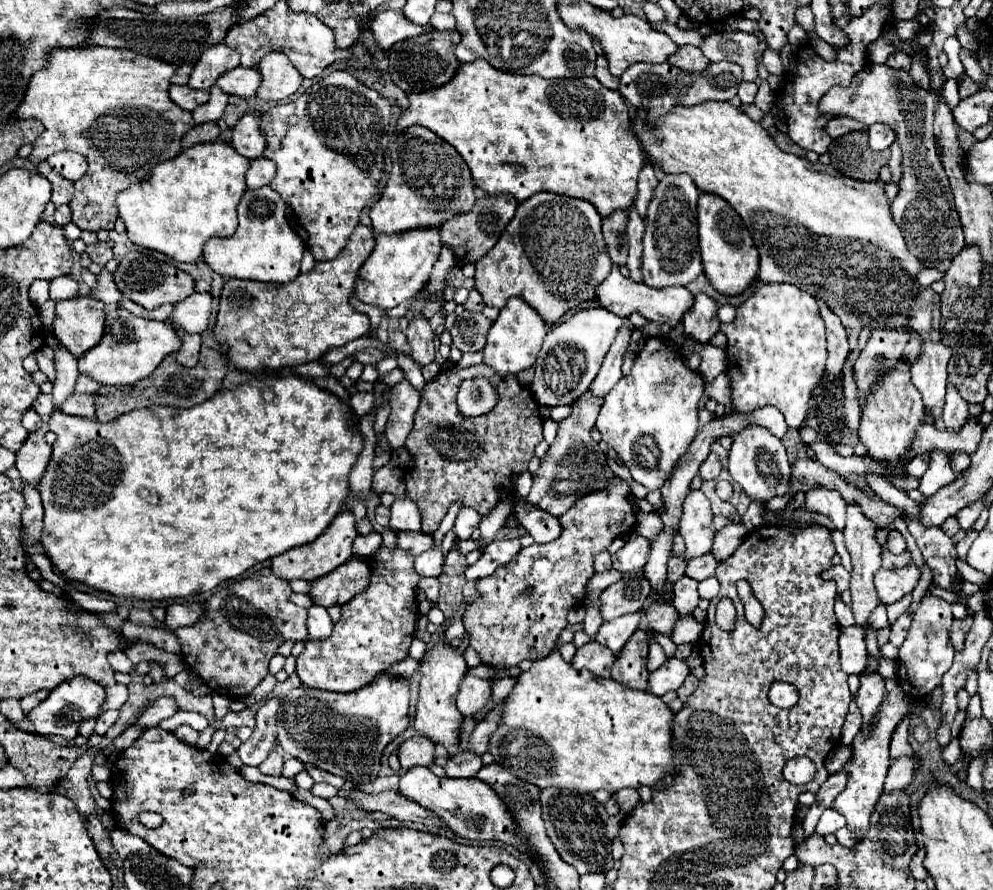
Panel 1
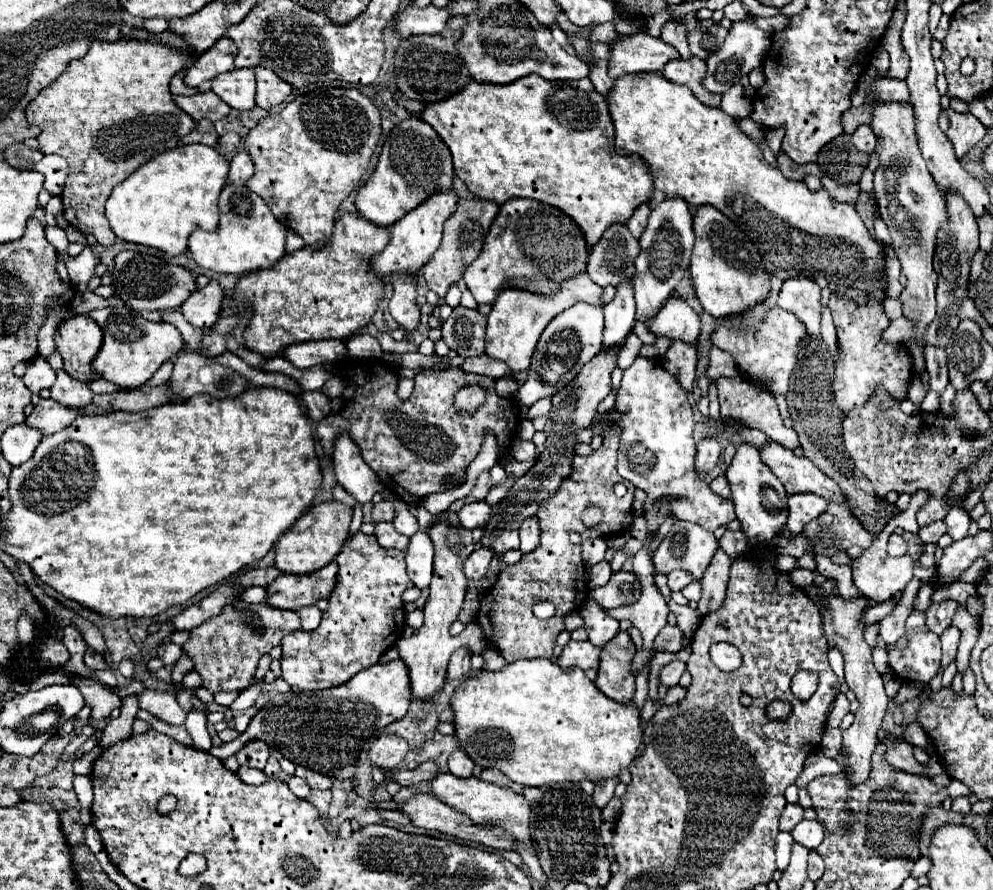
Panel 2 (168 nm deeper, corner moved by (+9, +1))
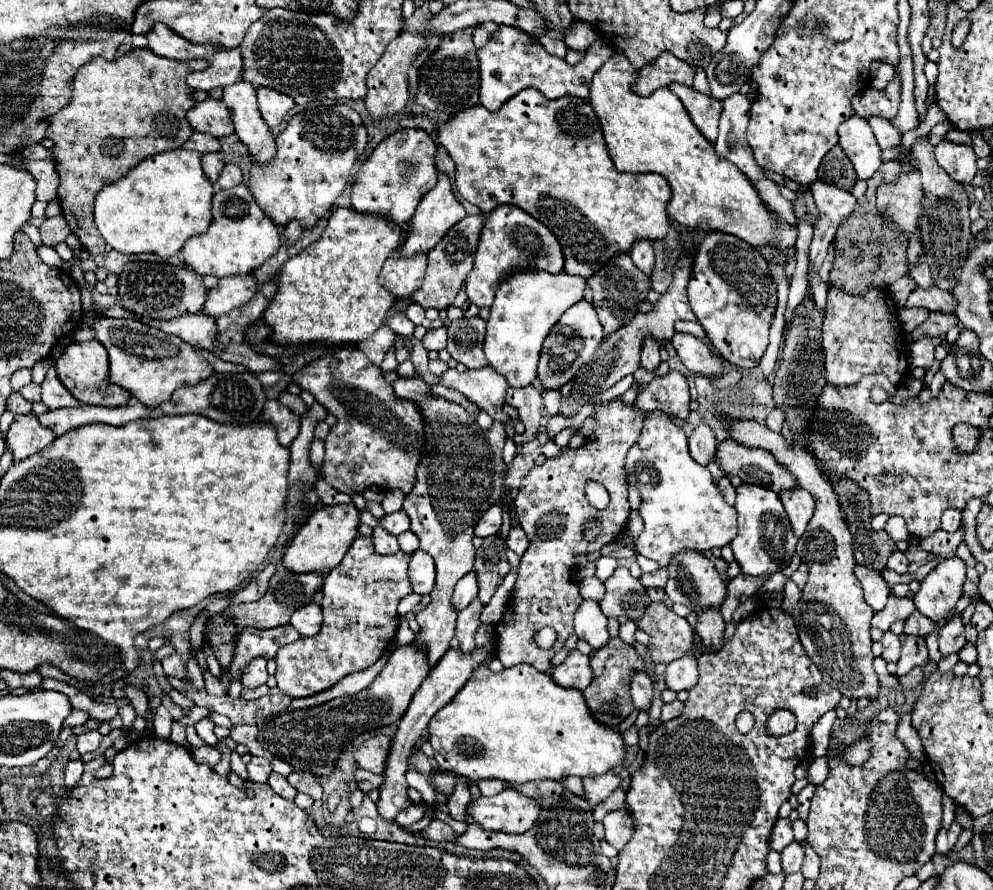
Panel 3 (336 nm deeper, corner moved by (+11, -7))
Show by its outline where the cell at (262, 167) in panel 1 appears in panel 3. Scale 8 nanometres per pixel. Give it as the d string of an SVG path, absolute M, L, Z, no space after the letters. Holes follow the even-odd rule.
M226 163L216 185L220 189L230 189L230 187L236 187L242 183L242 169L238 165L232 165L232 163Z

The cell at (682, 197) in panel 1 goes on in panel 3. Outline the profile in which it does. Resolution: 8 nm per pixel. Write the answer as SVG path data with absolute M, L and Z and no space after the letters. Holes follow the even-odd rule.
M646 339L644 347L642 347L642 367L650 373L654 373L660 365L660 355L658 355L660 347L652 341L652 339Z

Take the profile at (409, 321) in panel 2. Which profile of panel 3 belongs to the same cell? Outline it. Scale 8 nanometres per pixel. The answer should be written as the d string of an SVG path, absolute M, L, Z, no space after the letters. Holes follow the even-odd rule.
M392 253L384 263L380 283L384 285L384 289L398 293L402 299L408 299L408 295L422 285L426 265L428 255L404 257L402 253Z

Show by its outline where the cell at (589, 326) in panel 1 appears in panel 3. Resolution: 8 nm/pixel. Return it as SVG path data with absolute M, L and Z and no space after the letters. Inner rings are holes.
M582 299L576 305L572 305L560 317L560 321L552 327L550 335L544 341L544 347L542 347L542 353L540 353L540 363L538 363L538 381L540 381L540 385L544 389L560 389L564 383L568 383L574 377L574 373L584 363L588 363L588 359L600 347L602 339L604 339L604 331L602 331L602 325L596 317L596 311L594 311L592 303Z

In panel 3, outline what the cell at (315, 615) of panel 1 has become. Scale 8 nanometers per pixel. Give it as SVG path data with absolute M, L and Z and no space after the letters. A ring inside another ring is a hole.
M314 601L304 605L304 609L298 609L292 619L290 625L302 635L302 637L310 637L316 635L322 627L322 609L320 605L316 605Z

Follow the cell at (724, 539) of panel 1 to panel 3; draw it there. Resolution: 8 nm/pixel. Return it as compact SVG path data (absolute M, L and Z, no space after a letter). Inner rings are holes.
M710 609L704 615L698 615L698 623L696 623L696 633L702 639L702 647L708 653L716 653L722 649L724 645L724 619L720 615L720 611Z

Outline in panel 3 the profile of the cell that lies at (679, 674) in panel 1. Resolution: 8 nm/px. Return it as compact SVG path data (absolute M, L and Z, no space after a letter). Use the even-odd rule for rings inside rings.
M680 657L668 663L666 669L666 685L672 691L692 689L698 683L698 661L696 657Z

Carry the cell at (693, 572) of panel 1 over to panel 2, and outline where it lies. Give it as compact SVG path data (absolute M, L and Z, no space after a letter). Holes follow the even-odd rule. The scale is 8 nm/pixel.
M672 571L670 575L668 575L668 587L672 589L672 591L682 591L688 583L692 583L694 581L694 577L688 573L688 571Z

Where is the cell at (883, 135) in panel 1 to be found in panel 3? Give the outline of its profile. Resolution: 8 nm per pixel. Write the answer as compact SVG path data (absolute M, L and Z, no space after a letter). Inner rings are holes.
M852 115L838 127L838 137L840 137L840 147L844 149L846 157L852 161L858 179L868 181L868 177L872 177L882 165L880 157L882 151L868 121L858 115Z

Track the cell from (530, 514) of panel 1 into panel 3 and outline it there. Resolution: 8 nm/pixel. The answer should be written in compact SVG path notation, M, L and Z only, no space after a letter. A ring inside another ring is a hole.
M516 525L516 527L510 529L508 539L506 539L506 547L512 549L518 557L522 557L524 551L528 549L528 537L526 537L526 533L524 533L524 529L520 525Z

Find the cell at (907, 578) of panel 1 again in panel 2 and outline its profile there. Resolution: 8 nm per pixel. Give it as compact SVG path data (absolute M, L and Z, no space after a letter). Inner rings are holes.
M916 491L912 495L910 507L896 519L891 519L886 527L882 530L874 545L870 549L866 549L866 553L862 557L858 557L858 561L854 561L852 565L852 577L854 577L854 585L872 601L882 603L888 601L890 597L894 597L896 593L902 593L902 589L908 585L908 581L914 577L914 559L910 555L902 555L902 557L890 557L886 553L886 542L890 534L894 532L897 527L902 527L904 531L916 533L920 527L916 523L916 511L930 499L930 491Z

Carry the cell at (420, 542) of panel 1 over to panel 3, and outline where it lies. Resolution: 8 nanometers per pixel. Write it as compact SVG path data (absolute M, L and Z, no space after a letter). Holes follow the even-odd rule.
M376 525L376 527L374 527L372 539L374 539L374 547L376 547L376 551L378 551L380 555L390 555L390 553L400 551L396 537L390 535L388 531L384 531L382 525Z

